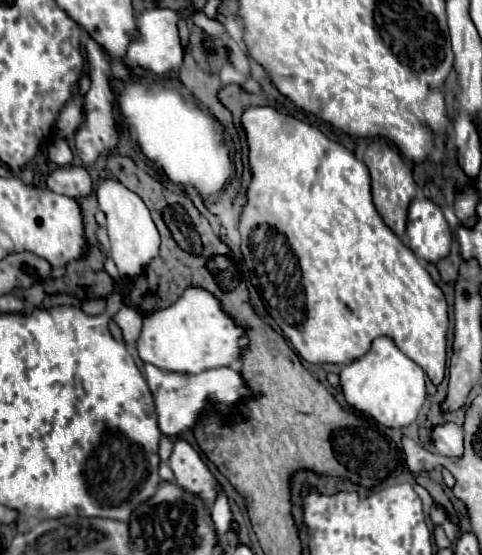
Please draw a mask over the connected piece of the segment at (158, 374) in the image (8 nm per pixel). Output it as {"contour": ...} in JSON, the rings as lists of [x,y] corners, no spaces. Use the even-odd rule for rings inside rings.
{"contour":[[[145,364],[143,376],[153,394],[153,402],[155,402],[155,410],[157,410],[157,418],[159,418],[159,430],[165,436],[177,436],[183,430],[193,428],[199,414],[207,406],[215,406],[217,410],[227,414],[241,400],[241,396],[249,394],[247,384],[243,382],[241,374],[231,368],[215,368],[209,372],[201,372],[197,376],[181,376],[177,372],[165,372],[157,366]]]}

